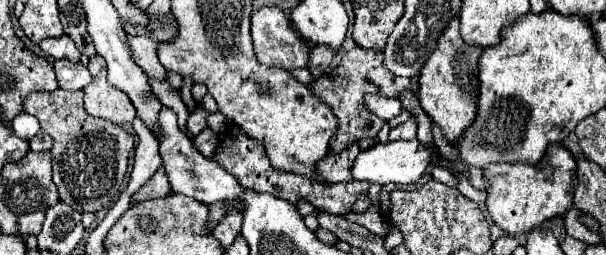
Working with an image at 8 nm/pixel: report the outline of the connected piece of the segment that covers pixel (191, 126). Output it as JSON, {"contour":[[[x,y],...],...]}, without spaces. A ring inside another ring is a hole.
{"contour":[[[197,108],[195,112],[189,114],[185,128],[191,134],[191,138],[195,138],[199,132],[203,132],[207,128],[207,116],[209,116],[209,112],[205,108]]]}

